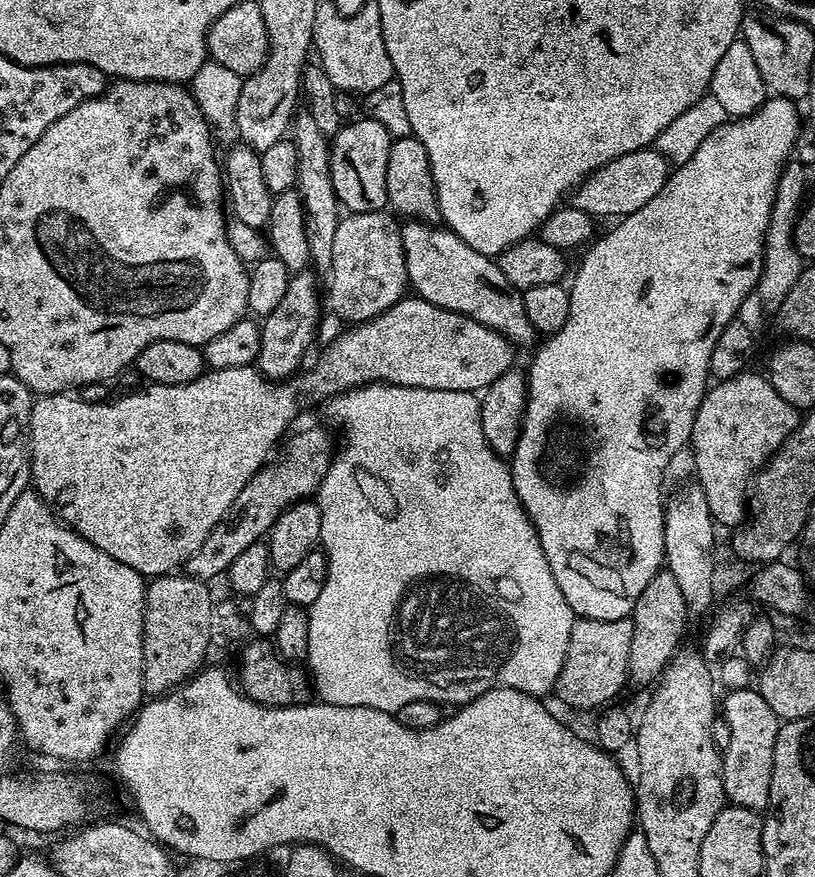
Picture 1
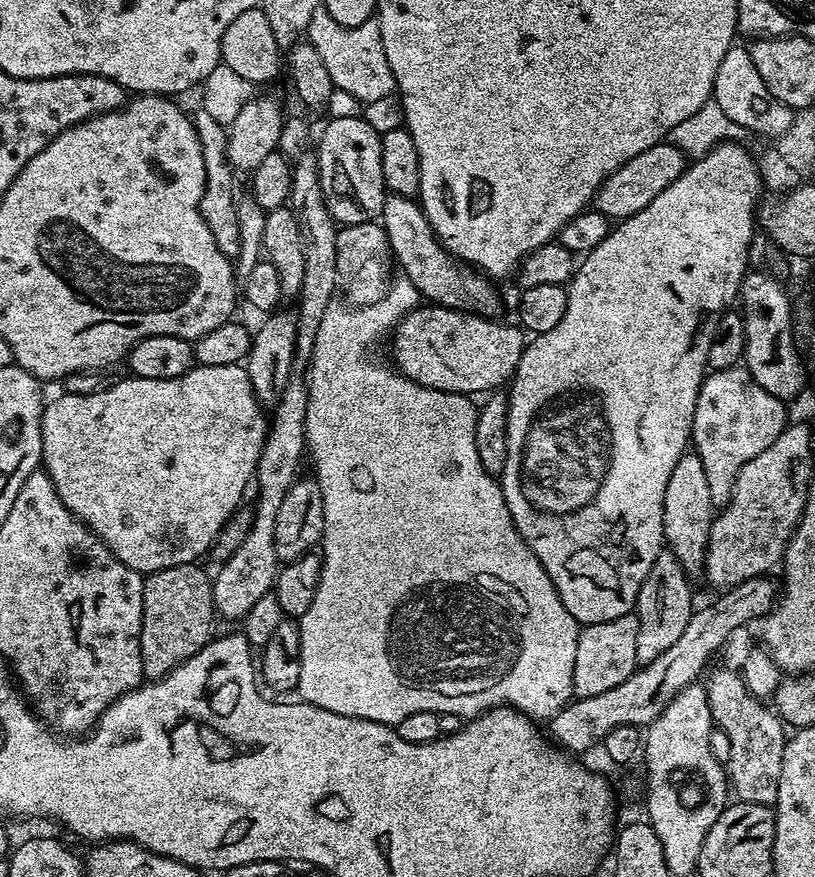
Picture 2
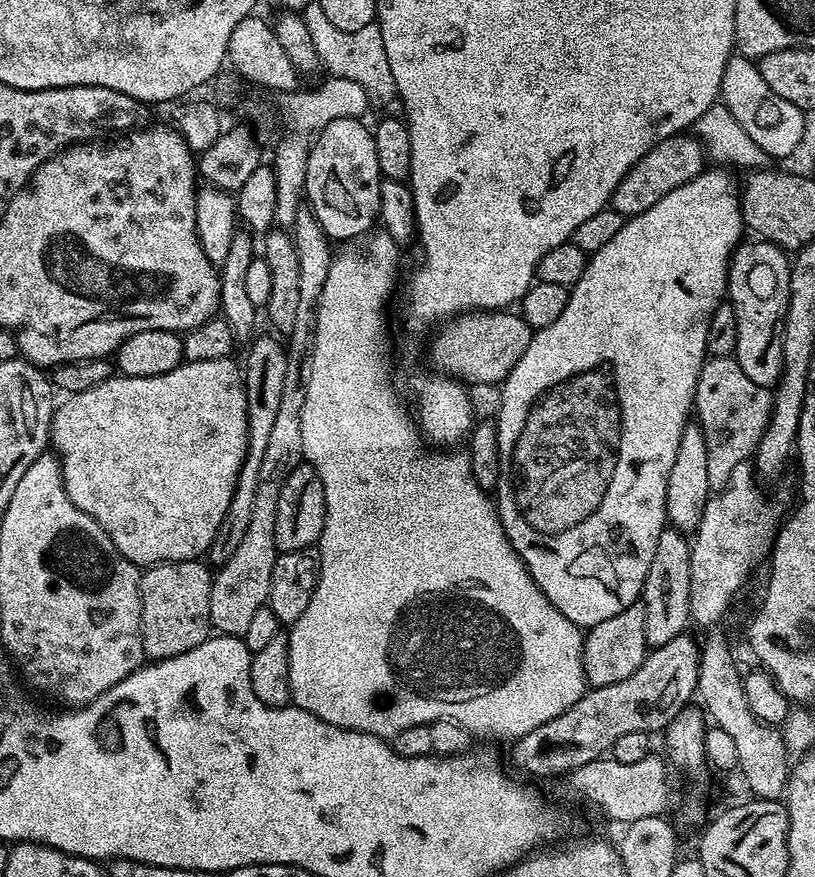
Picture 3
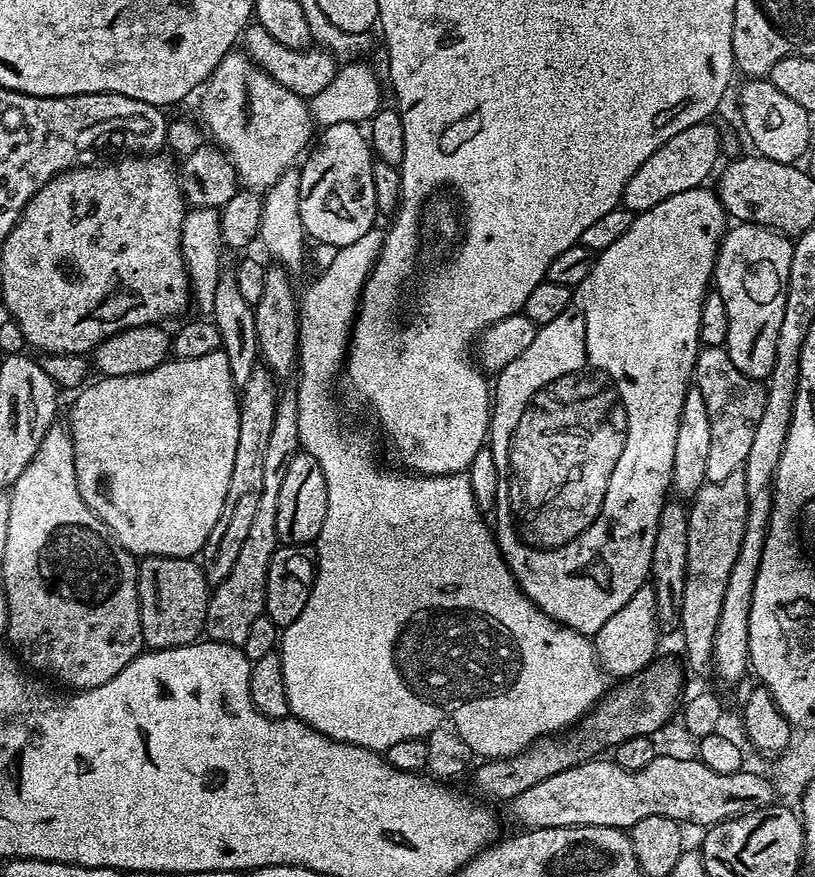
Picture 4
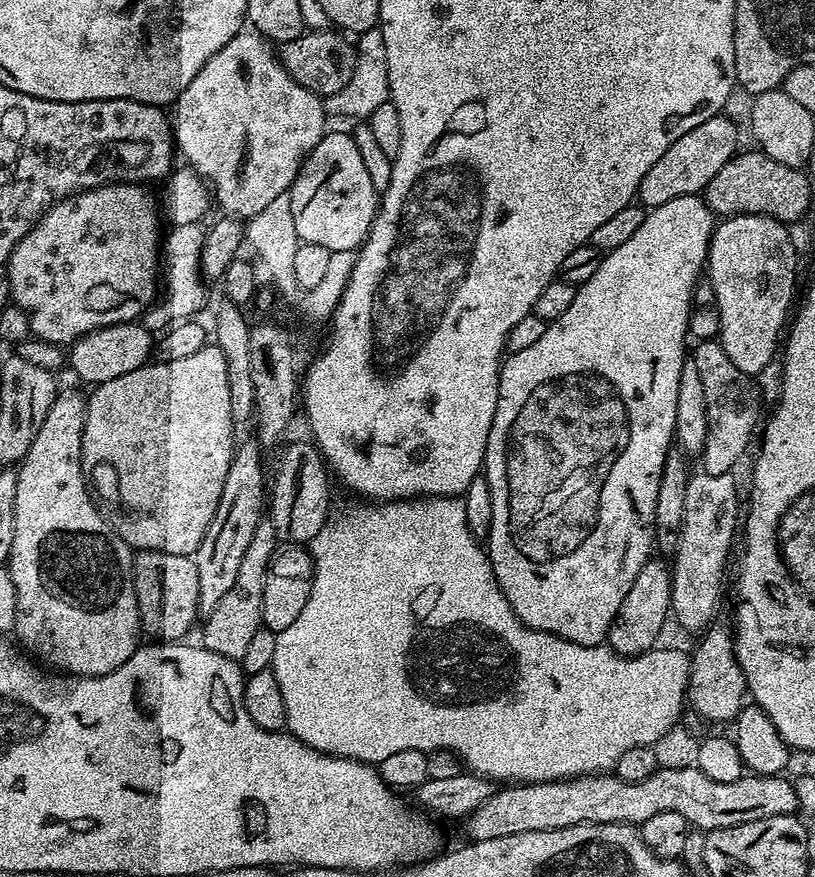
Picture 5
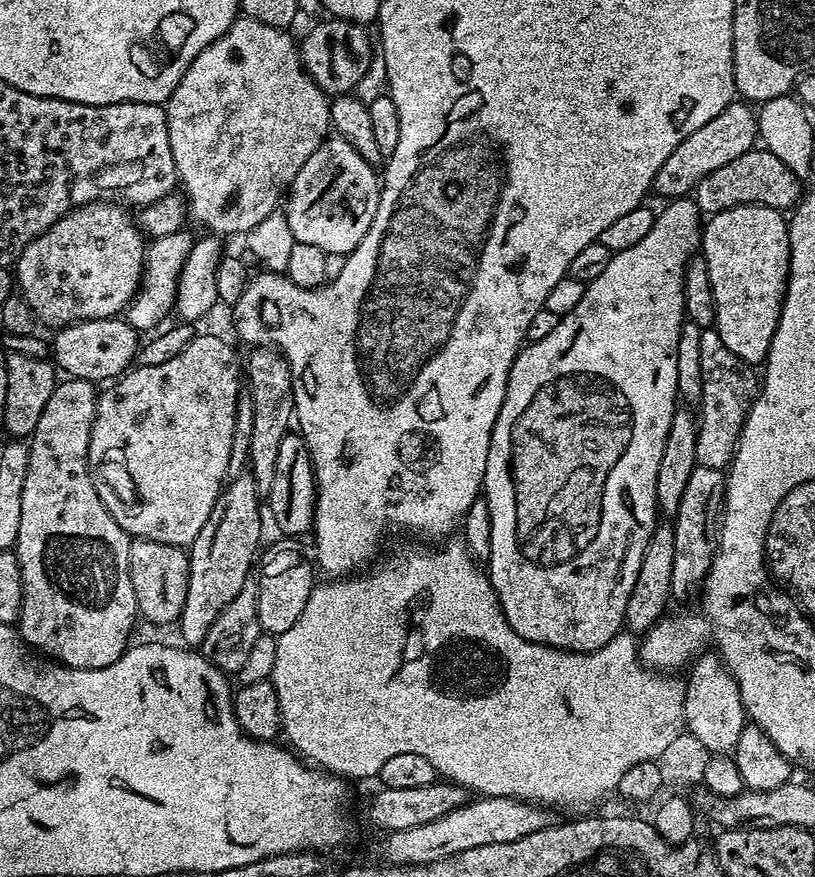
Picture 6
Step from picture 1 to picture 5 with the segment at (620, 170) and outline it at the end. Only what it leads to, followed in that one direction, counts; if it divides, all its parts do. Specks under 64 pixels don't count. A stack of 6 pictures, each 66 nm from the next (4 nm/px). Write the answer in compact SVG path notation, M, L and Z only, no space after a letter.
M721 114L714 118L706 118L702 126L694 126L694 130L682 134L650 170L646 170L646 178L642 178L638 200L645 209L651 210L662 206L662 202L671 202L673 198L695 196L703 193L704 187L730 162L738 151L736 145L736 124Z

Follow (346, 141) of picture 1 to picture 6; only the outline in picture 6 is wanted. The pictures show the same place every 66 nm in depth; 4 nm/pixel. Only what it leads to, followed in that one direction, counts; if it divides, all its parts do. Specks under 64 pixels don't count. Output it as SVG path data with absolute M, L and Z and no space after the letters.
M339 138L325 139L323 144L306 158L306 166L298 170L286 196L286 215L290 234L298 243L318 246L326 253L347 256L362 242L380 201L381 177L377 169Z

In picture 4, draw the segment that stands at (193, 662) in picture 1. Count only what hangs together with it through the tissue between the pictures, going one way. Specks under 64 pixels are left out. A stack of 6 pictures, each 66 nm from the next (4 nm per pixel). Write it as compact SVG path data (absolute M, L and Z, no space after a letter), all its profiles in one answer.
M150 556L141 559L136 573L136 585L140 595L140 625L142 638L149 649L177 648L197 643L205 631L210 585L204 576L204 570L192 558L174 558L173 556Z

